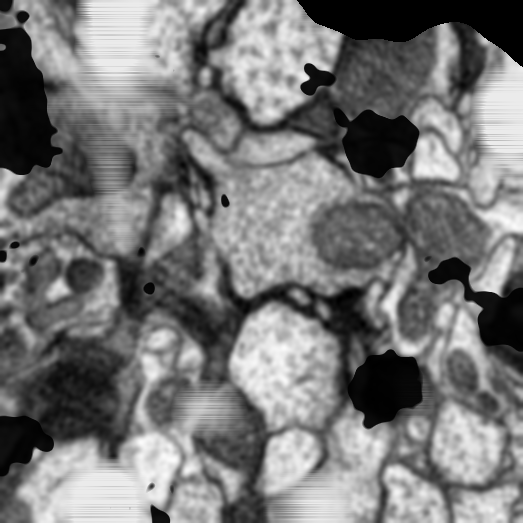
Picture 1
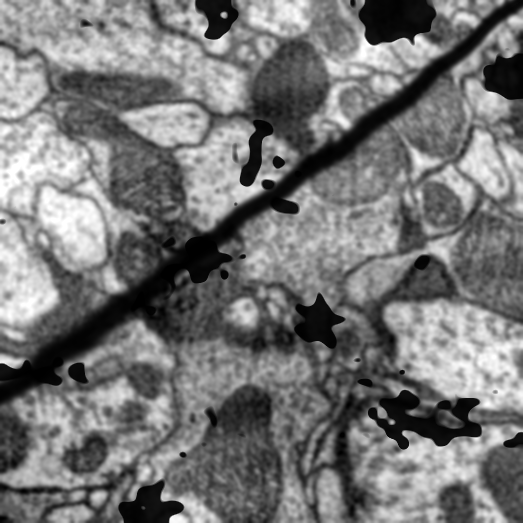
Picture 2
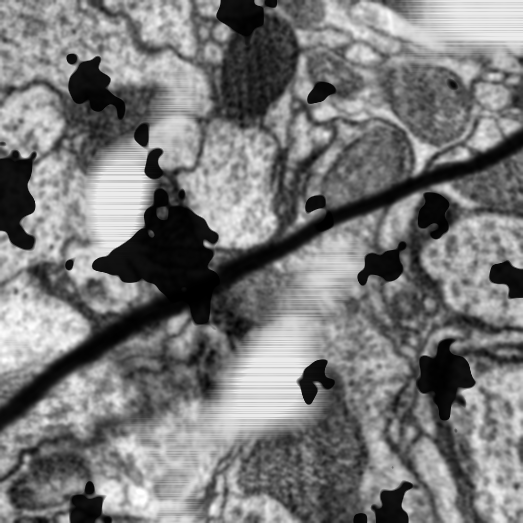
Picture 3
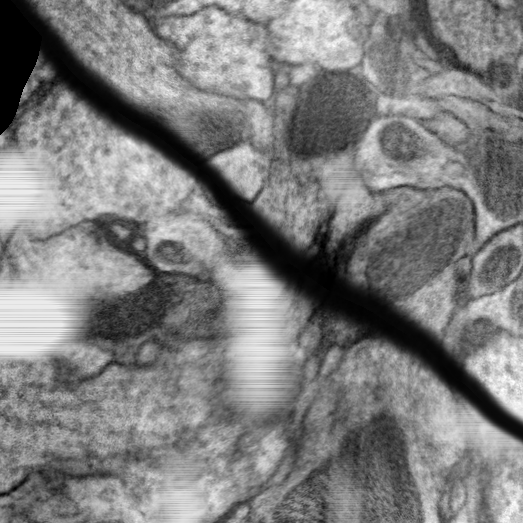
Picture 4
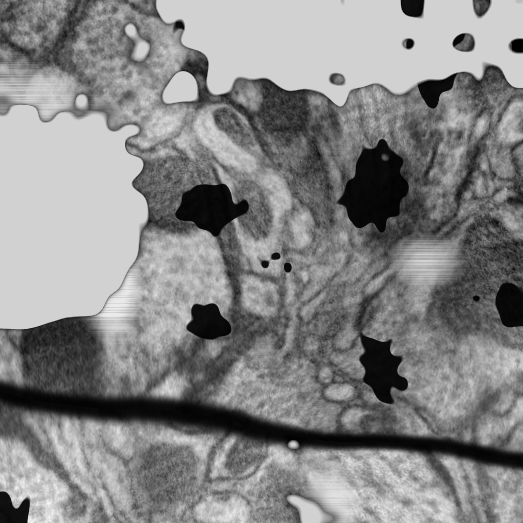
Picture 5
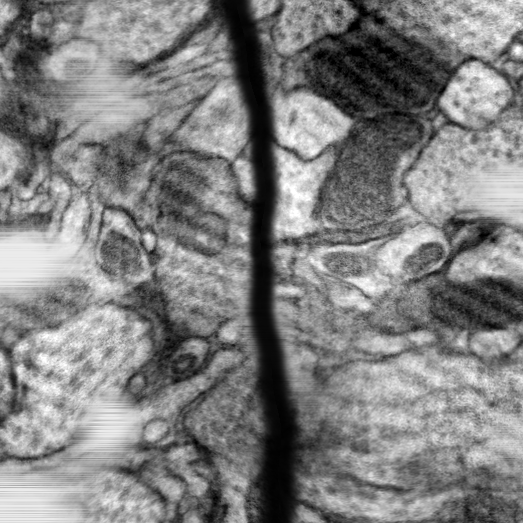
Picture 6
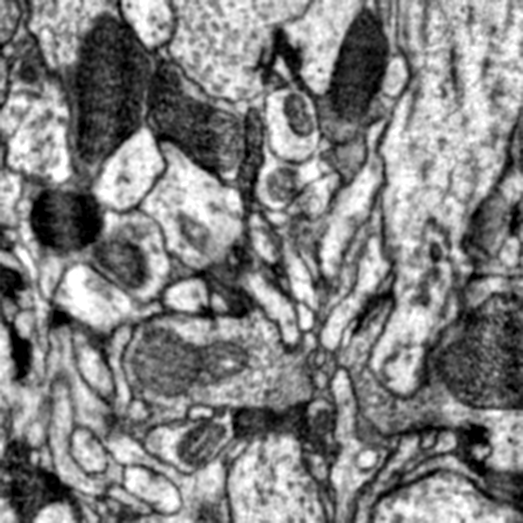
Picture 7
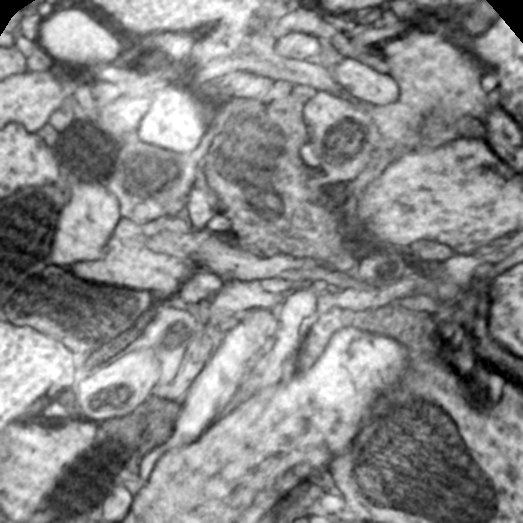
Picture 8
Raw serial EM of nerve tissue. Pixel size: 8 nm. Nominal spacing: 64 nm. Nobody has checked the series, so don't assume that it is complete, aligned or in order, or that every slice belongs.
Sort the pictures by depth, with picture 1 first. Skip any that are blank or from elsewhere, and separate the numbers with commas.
1, 2, 3, 4, 5, 6, 7, 8

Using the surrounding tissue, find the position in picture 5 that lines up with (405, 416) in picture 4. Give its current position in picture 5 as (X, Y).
(433, 342)

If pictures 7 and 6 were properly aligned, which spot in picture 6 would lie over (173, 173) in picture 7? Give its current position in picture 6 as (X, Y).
(306, 168)

